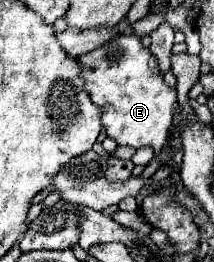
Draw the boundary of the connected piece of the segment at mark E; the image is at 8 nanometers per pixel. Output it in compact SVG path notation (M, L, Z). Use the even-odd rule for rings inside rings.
M116 35L116 39L110 39L108 43L110 45L102 45L76 57L76 63L82 69L84 89L92 103L100 109L108 137L112 137L118 145L130 145L136 149L152 145L154 153L160 153L174 117L176 89L164 83L156 57L150 49L142 47L138 37Z

